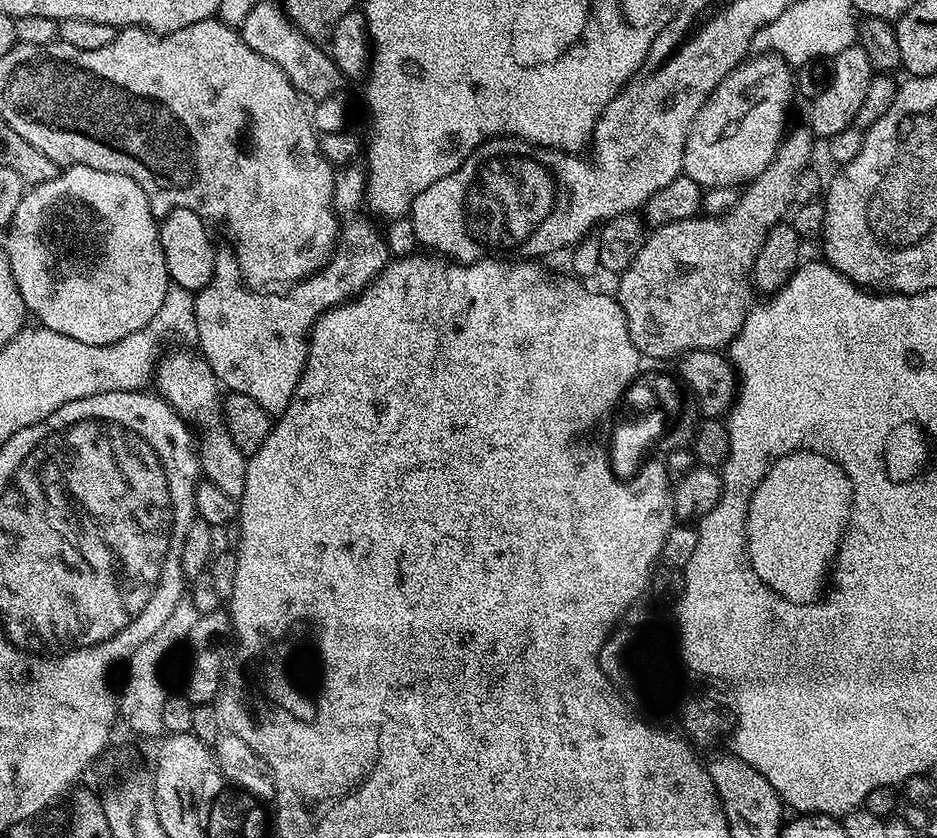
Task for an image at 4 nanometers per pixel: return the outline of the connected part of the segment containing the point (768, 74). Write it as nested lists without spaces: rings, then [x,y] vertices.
[[[780,54],[754,56],[726,74],[705,97],[688,131],[682,172],[705,190],[735,189],[736,184],[744,186],[755,180],[776,159],[776,148],[785,135],[784,119],[794,97],[789,61]]]

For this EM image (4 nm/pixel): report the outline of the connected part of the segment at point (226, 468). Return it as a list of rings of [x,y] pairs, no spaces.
[[[188,352],[161,355],[154,373],[154,388],[182,419],[188,421],[189,425],[201,428],[201,432],[198,432],[198,459],[203,479],[218,486],[218,490],[224,491],[225,494],[230,494],[230,498],[239,501],[240,495],[246,490],[248,461],[234,444],[234,439],[225,424],[220,381],[217,380],[214,370],[210,370],[208,363],[202,358],[193,356]]]

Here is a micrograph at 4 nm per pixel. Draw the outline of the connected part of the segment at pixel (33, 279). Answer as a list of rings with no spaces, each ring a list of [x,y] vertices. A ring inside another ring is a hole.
[[[68,166],[50,182],[29,187],[24,197],[20,200],[18,210],[14,214],[11,224],[6,229],[8,245],[6,251],[10,258],[10,270],[14,270],[14,282],[18,282],[18,290],[24,299],[24,307],[29,313],[37,316],[43,327],[54,330],[58,334],[66,334],[66,338],[74,338],[78,342],[87,344],[113,344],[126,334],[134,334],[142,330],[158,314],[162,302],[168,293],[168,271],[166,270],[166,258],[162,254],[160,245],[160,229],[157,217],[150,210],[150,202],[146,194],[142,194],[142,186],[134,182],[134,178],[126,178],[126,174],[114,174],[106,170],[94,170],[90,166]]]

